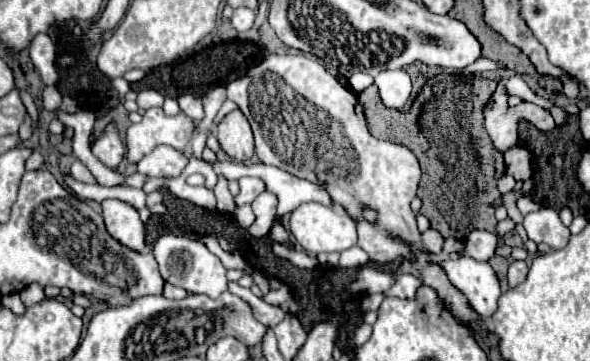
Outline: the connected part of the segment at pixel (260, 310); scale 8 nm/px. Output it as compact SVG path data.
M230 282L230 284L228 284L228 290L230 290L232 294L236 294L236 296L240 296L244 302L248 302L250 308L252 308L254 318L256 318L258 322L266 324L266 326L276 326L276 324L280 324L280 322L286 318L286 314L284 314L280 308L266 304L264 300L256 298L256 296L254 296L252 292L248 292L246 288L238 286L236 282Z

